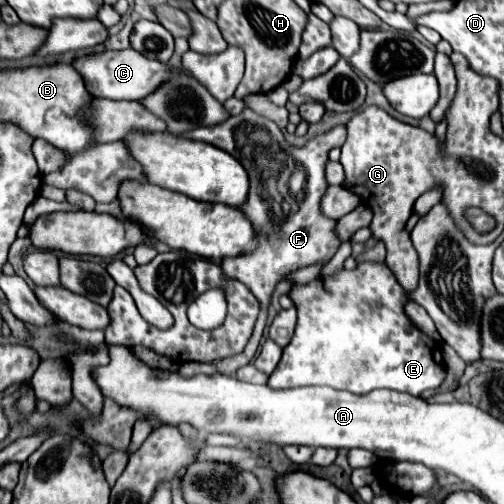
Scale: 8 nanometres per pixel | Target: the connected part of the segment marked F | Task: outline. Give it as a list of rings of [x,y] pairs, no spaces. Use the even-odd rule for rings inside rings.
[[[248,105],[244,111],[236,117],[228,117],[226,121],[212,125],[212,127],[198,127],[194,131],[186,131],[184,137],[194,139],[194,141],[204,141],[210,143],[218,149],[228,151],[232,157],[236,157],[248,175],[252,177],[252,193],[248,195],[250,201],[248,205],[240,207],[244,213],[248,213],[248,219],[260,227],[260,235],[264,235],[264,243],[260,243],[260,251],[254,251],[252,255],[242,255],[240,259],[224,259],[222,261],[222,271],[226,271],[228,277],[242,281],[244,285],[250,287],[250,291],[256,295],[256,299],[262,303],[262,313],[260,319],[256,321],[254,333],[242,353],[236,357],[226,357],[220,359],[220,373],[232,373],[242,365],[248,365],[262,339],[262,331],[266,325],[266,307],[270,303],[270,295],[274,291],[274,285],[284,279],[284,275],[298,271],[308,265],[316,263],[328,263],[334,253],[340,247],[340,237],[336,235],[336,221],[328,219],[322,213],[320,201],[328,189],[326,181],[326,163],[328,163],[328,151],[334,147],[342,147],[346,141],[346,125],[336,125],[334,129],[316,135],[308,139],[302,147],[294,147],[292,143],[286,141],[284,133],[278,129],[278,125],[272,119],[266,119],[258,113],[254,113]],[[266,129],[266,133],[262,133]],[[282,153],[288,157],[288,165],[292,163],[296,169],[302,167],[306,173],[306,183],[304,183],[304,195],[296,197],[290,193],[284,193],[286,189],[286,173],[282,169]]]

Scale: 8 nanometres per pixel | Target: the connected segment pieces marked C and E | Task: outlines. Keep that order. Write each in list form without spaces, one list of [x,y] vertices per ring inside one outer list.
[[[134,49],[104,51],[104,55],[88,55],[74,61],[76,71],[84,77],[88,91],[98,99],[134,99],[140,101],[172,79],[172,67],[162,61],[152,61]]]
[[[358,263],[358,267],[354,271],[348,271],[348,269],[342,269],[340,273],[332,275],[332,277],[320,277],[320,279],[314,279],[310,281],[308,285],[298,285],[298,287],[292,287],[290,293],[288,293],[294,301],[294,307],[298,309],[298,325],[296,325],[296,333],[292,337],[292,341],[284,347],[284,353],[282,353],[282,359],[278,363],[278,367],[274,369],[274,373],[270,375],[268,379],[268,385],[272,389],[292,389],[292,387],[306,387],[306,385],[326,385],[326,387],[332,387],[332,389],[344,389],[344,391],[352,391],[352,393],[358,393],[358,395],[364,395],[372,389],[394,389],[394,391],[402,391],[402,393],[408,393],[408,395],[414,395],[414,397],[420,397],[426,389],[434,389],[442,383],[444,379],[444,361],[442,361],[442,351],[440,347],[428,339],[420,329],[416,329],[412,325],[412,321],[404,315],[404,303],[408,301],[406,299],[406,291],[396,283],[396,277],[392,275],[392,271],[386,267],[386,263]]]

